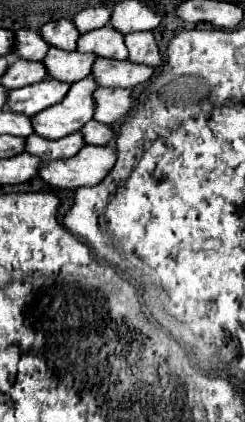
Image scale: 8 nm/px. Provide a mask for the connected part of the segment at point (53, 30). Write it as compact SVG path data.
M60 18L54 22L48 22L44 26L40 26L40 36L44 38L44 42L48 42L54 48L60 50L76 50L76 40L80 36L80 32L76 30L76 26L72 24L70 18Z

